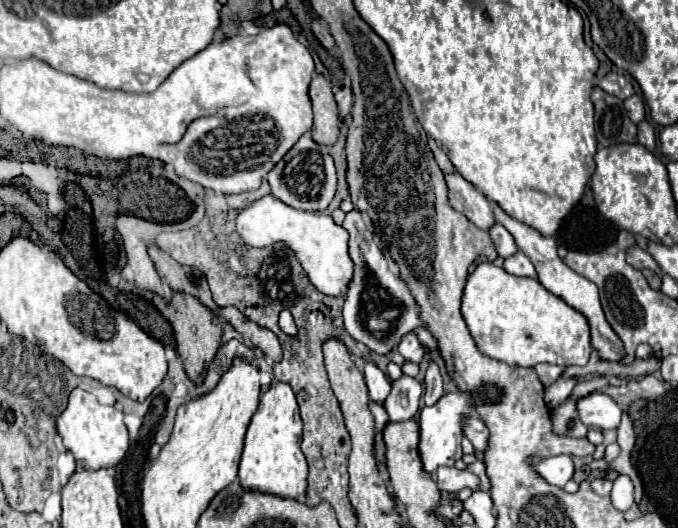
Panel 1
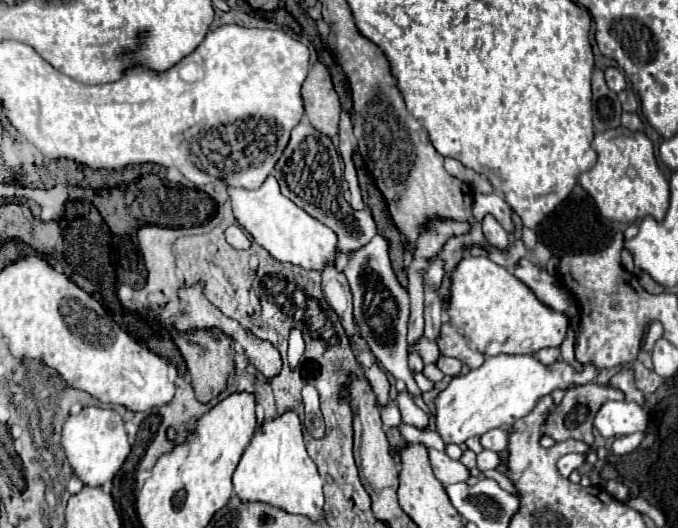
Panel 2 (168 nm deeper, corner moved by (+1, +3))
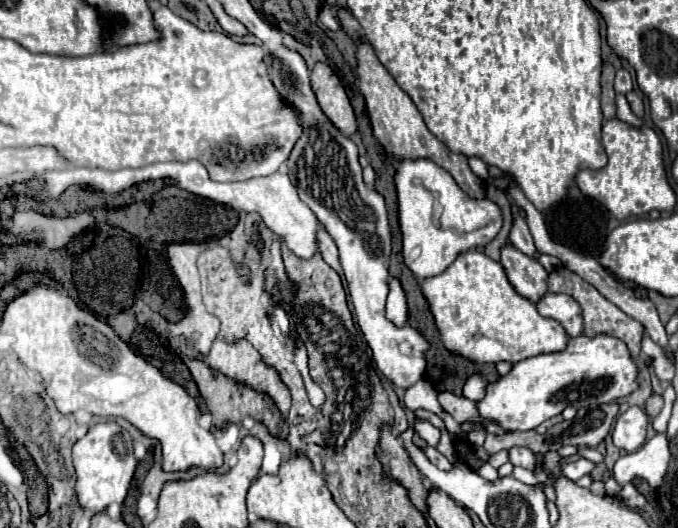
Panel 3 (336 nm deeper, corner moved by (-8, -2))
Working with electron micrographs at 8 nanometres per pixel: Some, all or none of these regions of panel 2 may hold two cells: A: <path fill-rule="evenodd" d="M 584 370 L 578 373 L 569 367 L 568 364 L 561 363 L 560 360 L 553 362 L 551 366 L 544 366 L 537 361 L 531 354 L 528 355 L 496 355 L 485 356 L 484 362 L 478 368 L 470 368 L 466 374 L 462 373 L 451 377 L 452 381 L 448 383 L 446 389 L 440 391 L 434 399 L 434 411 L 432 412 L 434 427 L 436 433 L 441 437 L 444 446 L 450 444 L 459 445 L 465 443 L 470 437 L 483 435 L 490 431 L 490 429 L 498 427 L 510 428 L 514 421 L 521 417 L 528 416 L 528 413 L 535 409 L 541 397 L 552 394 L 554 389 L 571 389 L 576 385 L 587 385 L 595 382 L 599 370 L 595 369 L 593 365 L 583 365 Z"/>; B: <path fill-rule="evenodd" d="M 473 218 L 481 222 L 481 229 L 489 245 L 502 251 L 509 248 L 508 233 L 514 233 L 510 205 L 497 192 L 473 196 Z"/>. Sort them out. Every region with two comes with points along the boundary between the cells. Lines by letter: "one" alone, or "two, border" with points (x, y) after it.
A: one
B: two, border (481, 222), (487, 214), (491, 215), (508, 232)

